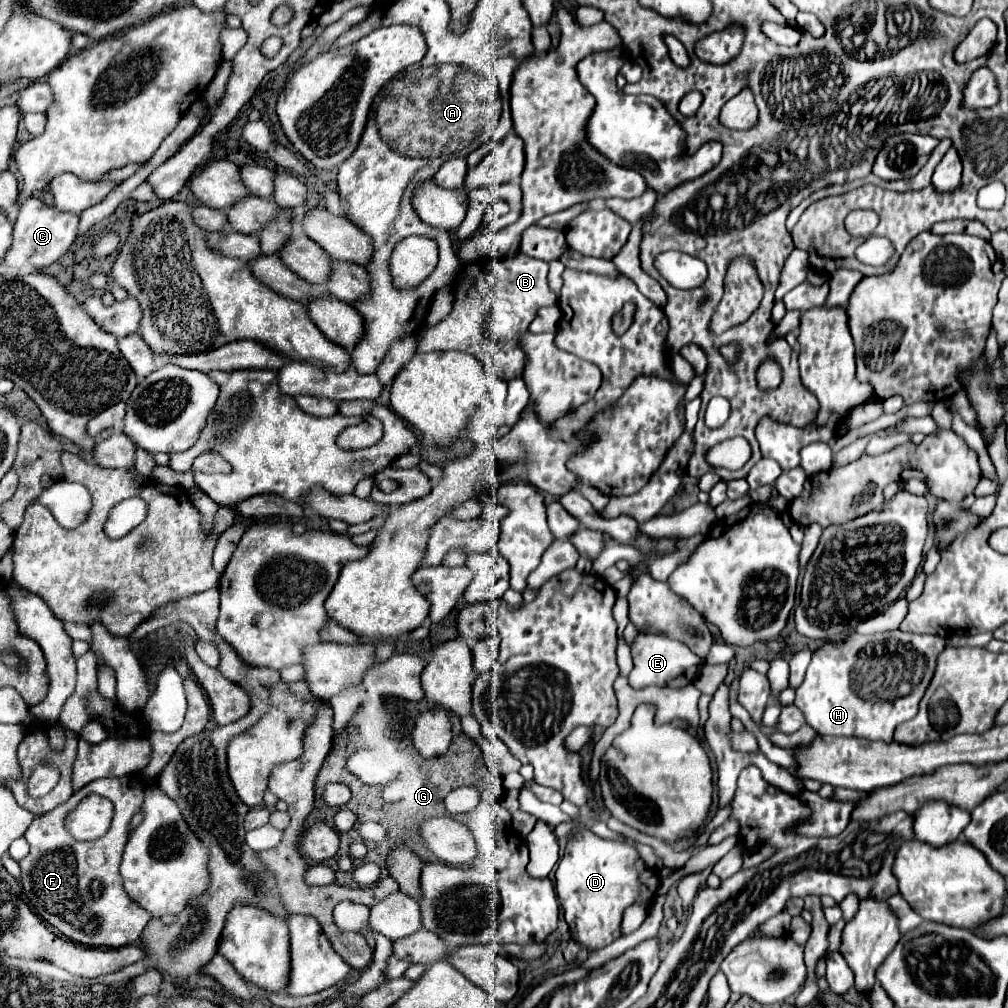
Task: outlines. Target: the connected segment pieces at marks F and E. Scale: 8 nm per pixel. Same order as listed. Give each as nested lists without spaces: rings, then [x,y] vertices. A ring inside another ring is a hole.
[[[126,774],[122,778],[102,778],[90,782],[74,796],[56,806],[52,812],[40,814],[28,826],[24,838],[30,844],[30,854],[20,860],[20,884],[26,904],[44,922],[62,932],[66,938],[86,946],[110,946],[120,948],[136,942],[152,916],[136,902],[128,898],[122,888],[122,876],[118,872],[122,852],[128,840],[128,822],[140,810],[144,778],[140,774]],[[88,794],[106,796],[114,804],[112,828],[106,836],[94,842],[76,842],[64,828],[64,816]],[[80,916],[96,916],[82,920]]]
[[[638,634],[634,642],[630,644],[634,668],[628,676],[628,682],[632,688],[644,688],[644,686],[686,686],[690,684],[698,674],[698,664],[702,664],[702,658],[698,658],[690,648],[676,640],[668,640],[668,636],[652,636],[652,634]]]

